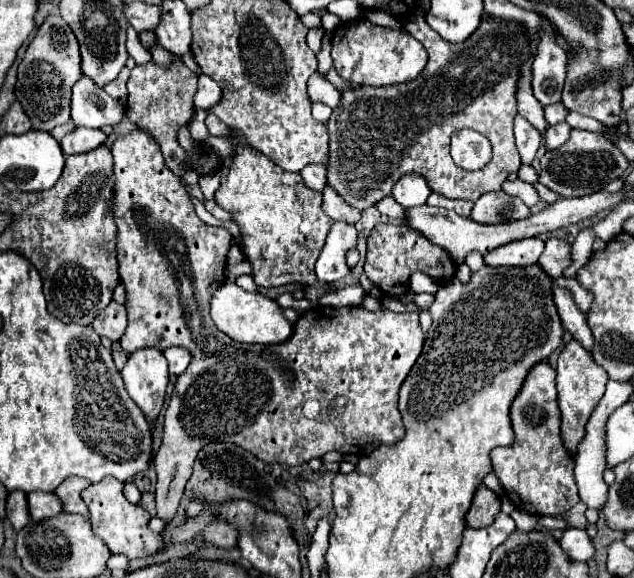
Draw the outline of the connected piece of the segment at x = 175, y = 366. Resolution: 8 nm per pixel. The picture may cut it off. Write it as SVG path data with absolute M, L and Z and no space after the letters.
M167 348L163 354L169 362L169 372L175 374L175 376L179 376L189 366L189 362L193 358L191 352L185 350L185 348Z

